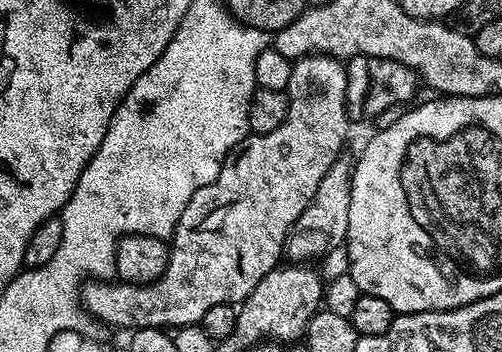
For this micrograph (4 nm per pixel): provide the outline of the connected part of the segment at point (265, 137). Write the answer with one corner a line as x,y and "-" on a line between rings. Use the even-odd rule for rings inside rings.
313,53
303,56
302,59
293,60
293,65
292,77
288,77
288,85
285,90
286,100
288,101
288,115
284,117
280,129
272,129
272,133
264,133
263,135
247,134
246,138
241,139
230,150
230,154
222,162
222,168
216,177
216,181
212,181
204,189
196,189
196,193
192,193
188,205
184,205
184,213
180,213
180,221
176,225
172,236
170,260
168,261
166,272
151,283
123,283
121,281
83,282
80,288
80,302
87,315
97,320
99,324
107,323
110,327
130,327
129,329
137,329
139,327
177,329
198,325
201,324
204,313
208,313
208,309
212,309
212,305
224,305
225,303
241,304
250,296
252,289
256,289
256,285
260,285
260,281
265,275
272,268
279,266
281,259
278,258
283,258
286,241
290,238
295,221
301,217
304,209
308,209
308,205
316,197
316,189
320,189
320,181
324,181
324,173
328,173
332,161
336,161
339,155
343,154
345,147
342,146
346,143
346,130
352,126
351,120
346,113
346,69
343,60
335,59
333,55

